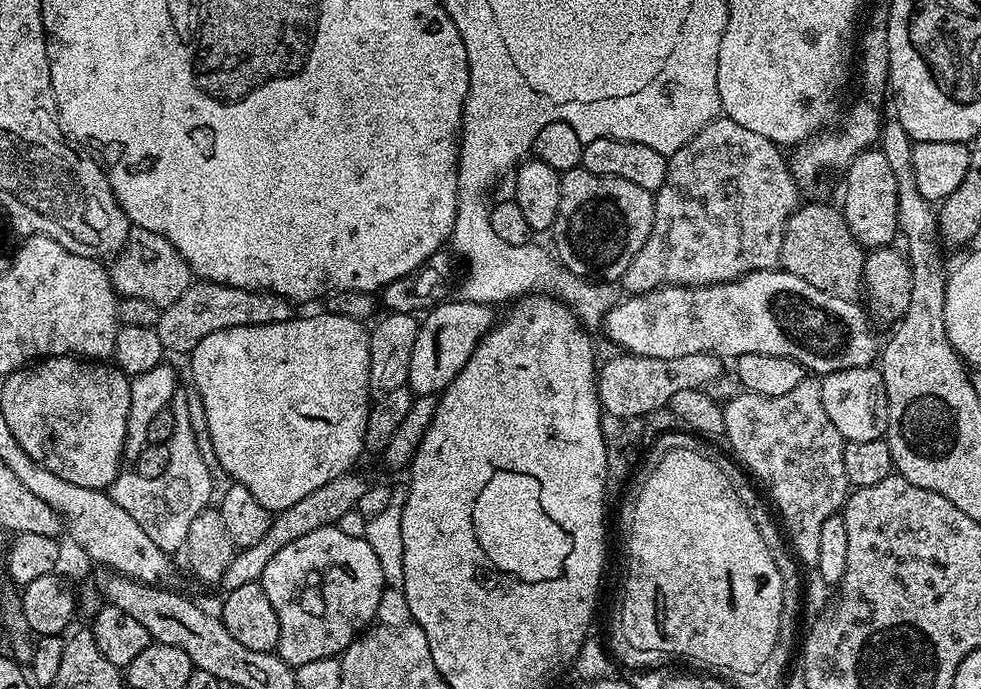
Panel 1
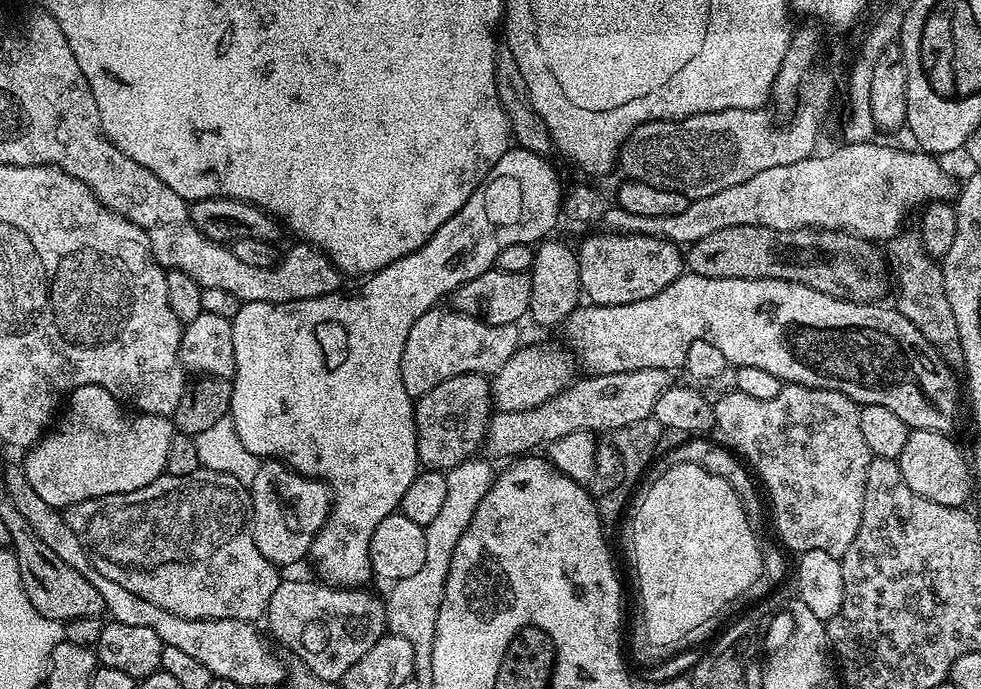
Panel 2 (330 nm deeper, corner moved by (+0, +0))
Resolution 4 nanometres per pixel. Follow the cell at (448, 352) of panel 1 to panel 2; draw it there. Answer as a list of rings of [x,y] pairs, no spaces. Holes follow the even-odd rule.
[[[688,272],[682,274],[666,290],[646,298],[642,302],[630,302],[629,304],[594,304],[589,303],[588,308],[578,306],[564,321],[562,331],[568,341],[567,347],[574,353],[575,359],[581,365],[584,364],[592,374],[605,376],[611,372],[629,372],[630,370],[642,370],[643,368],[666,368],[677,370],[689,363],[690,355],[688,351],[692,348],[695,340],[705,340],[708,344],[713,344],[717,348],[719,355],[727,363],[741,368],[742,366],[758,366],[768,373],[774,374],[784,384],[801,384],[811,388],[825,388],[841,392],[863,406],[873,404],[874,406],[886,406],[886,410],[891,410],[893,414],[898,414],[902,422],[906,422],[909,429],[921,428],[922,430],[934,430],[945,434],[951,433],[952,427],[956,424],[956,419],[960,416],[960,400],[962,404],[962,384],[954,377],[953,369],[948,367],[948,363],[938,354],[938,350],[917,328],[910,323],[907,318],[896,311],[895,307],[879,308],[881,305],[876,302],[857,302],[855,300],[841,300],[839,296],[827,296],[825,292],[819,292],[813,288],[808,288],[804,284],[793,284],[791,280],[743,280],[742,278],[702,278],[698,274]]]

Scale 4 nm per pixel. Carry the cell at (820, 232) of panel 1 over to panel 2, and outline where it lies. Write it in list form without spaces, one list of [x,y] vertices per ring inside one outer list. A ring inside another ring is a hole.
[[[730,226],[726,230],[714,230],[714,234],[706,234],[706,238],[698,238],[698,242],[687,245],[683,253],[684,267],[688,272],[698,274],[702,278],[742,278],[743,280],[791,280],[793,284],[804,284],[819,292],[825,292],[827,296],[839,296],[841,300],[855,300],[857,302],[876,302],[884,291],[889,291],[890,269],[883,251],[880,252],[875,243],[865,240],[850,232],[837,232],[835,230],[821,230],[818,228],[799,228],[783,232],[782,230],[770,230],[766,226]]]

